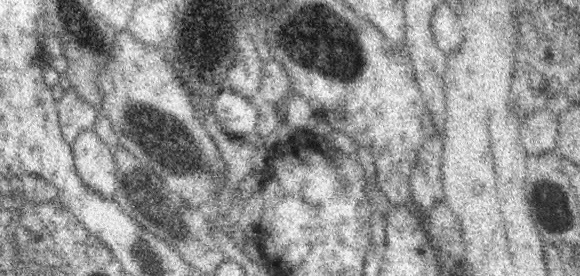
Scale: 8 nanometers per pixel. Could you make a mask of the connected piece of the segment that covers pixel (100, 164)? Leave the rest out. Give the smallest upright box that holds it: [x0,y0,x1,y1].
[71,130,119,200]

